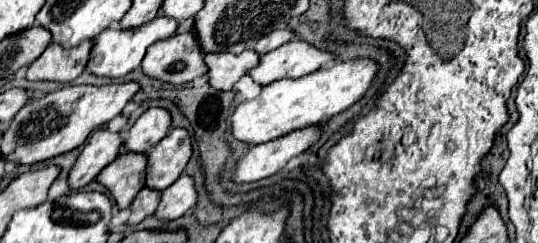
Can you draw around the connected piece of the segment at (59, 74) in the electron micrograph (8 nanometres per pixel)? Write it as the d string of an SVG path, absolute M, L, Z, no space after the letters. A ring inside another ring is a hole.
M87 39L81 45L73 49L63 49L61 45L51 43L37 61L33 61L27 69L27 79L49 79L49 81L61 81L69 83L75 77L79 77L87 67L87 57L91 53L93 41Z

